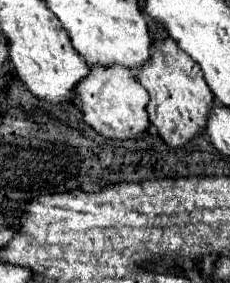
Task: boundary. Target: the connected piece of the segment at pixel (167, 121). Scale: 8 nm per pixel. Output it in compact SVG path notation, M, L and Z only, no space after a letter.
M166 36L164 40L152 42L150 46L150 58L140 66L138 70L138 82L148 90L150 102L146 106L150 122L158 128L160 136L170 146L184 146L188 140L192 140L206 124L208 106L214 100L212 90L204 82L202 70L198 64L194 64L192 58L188 58L176 42Z

